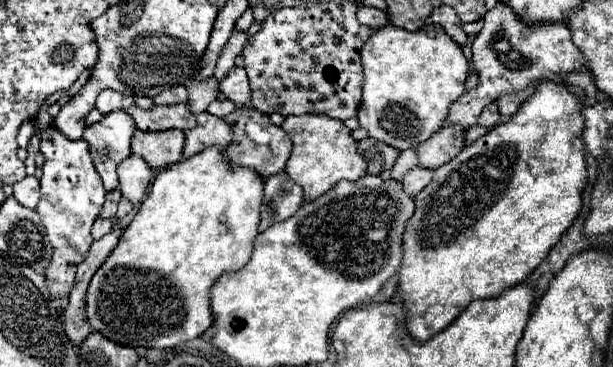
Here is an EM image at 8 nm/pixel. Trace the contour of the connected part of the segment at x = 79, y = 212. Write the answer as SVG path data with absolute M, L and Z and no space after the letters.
M47 129L41 141L41 153L45 155L43 177L41 177L41 199L37 203L37 213L47 229L49 241L53 245L51 261L45 269L45 283L49 287L51 299L69 297L75 283L75 271L81 259L85 259L89 245L93 243L91 225L99 215L105 201L105 187L95 173L89 157L89 145L81 141L63 139L57 129Z

